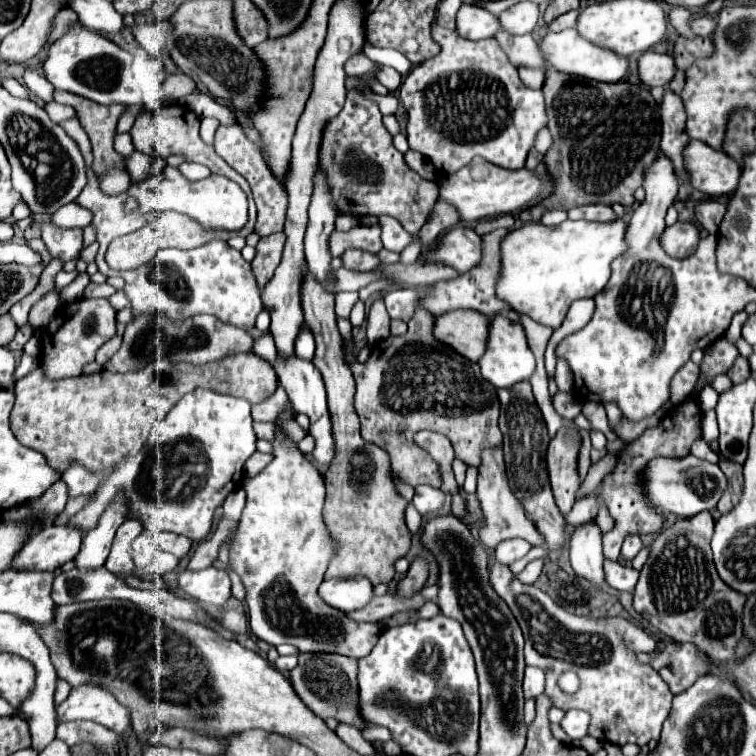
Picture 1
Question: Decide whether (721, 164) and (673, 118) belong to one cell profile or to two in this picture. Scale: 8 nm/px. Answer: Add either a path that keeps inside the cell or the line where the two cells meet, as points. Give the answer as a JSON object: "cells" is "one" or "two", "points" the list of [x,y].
{"cells":"two","points":[[687,186],[688,180],[686,180],[686,175],[683,169],[682,152],[685,148],[685,145],[687,145],[687,143],[689,143],[690,140]]}

